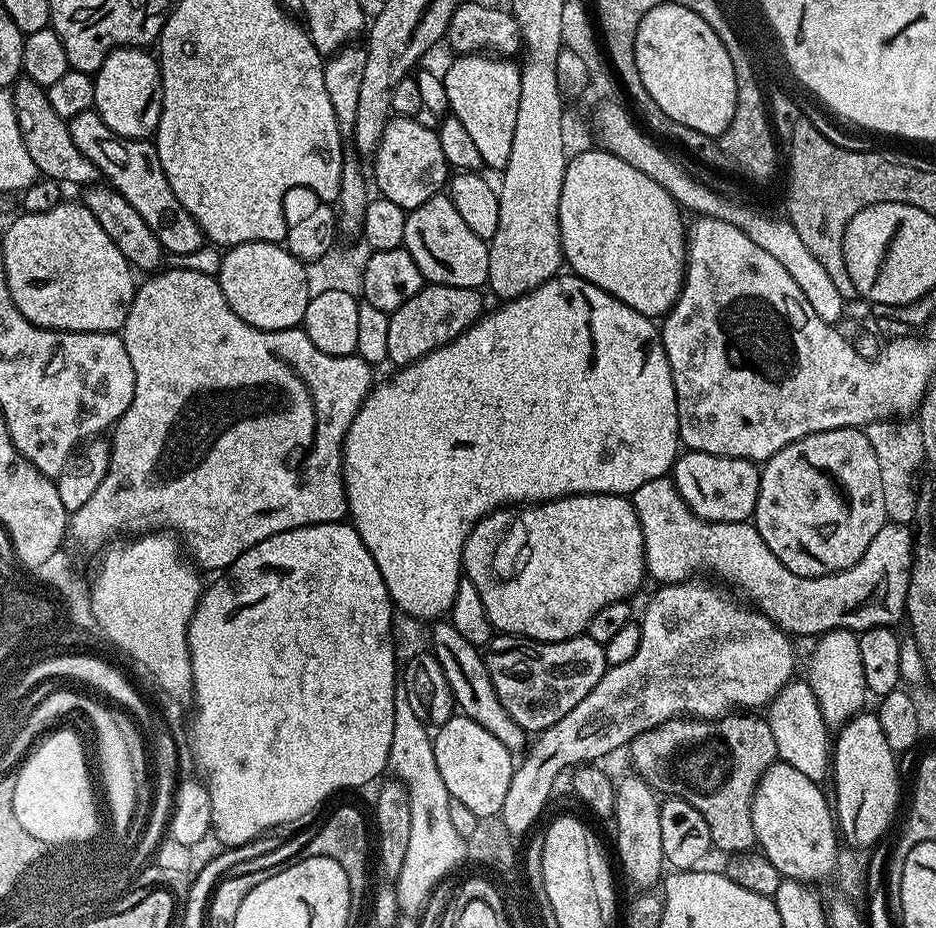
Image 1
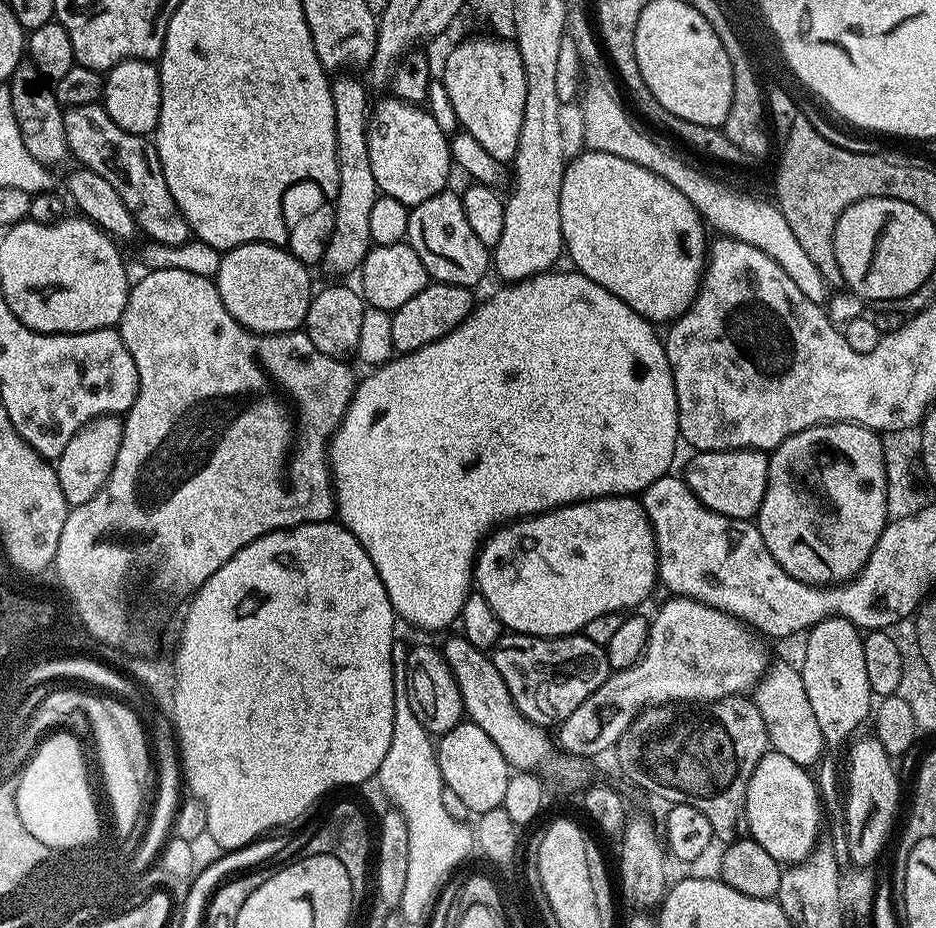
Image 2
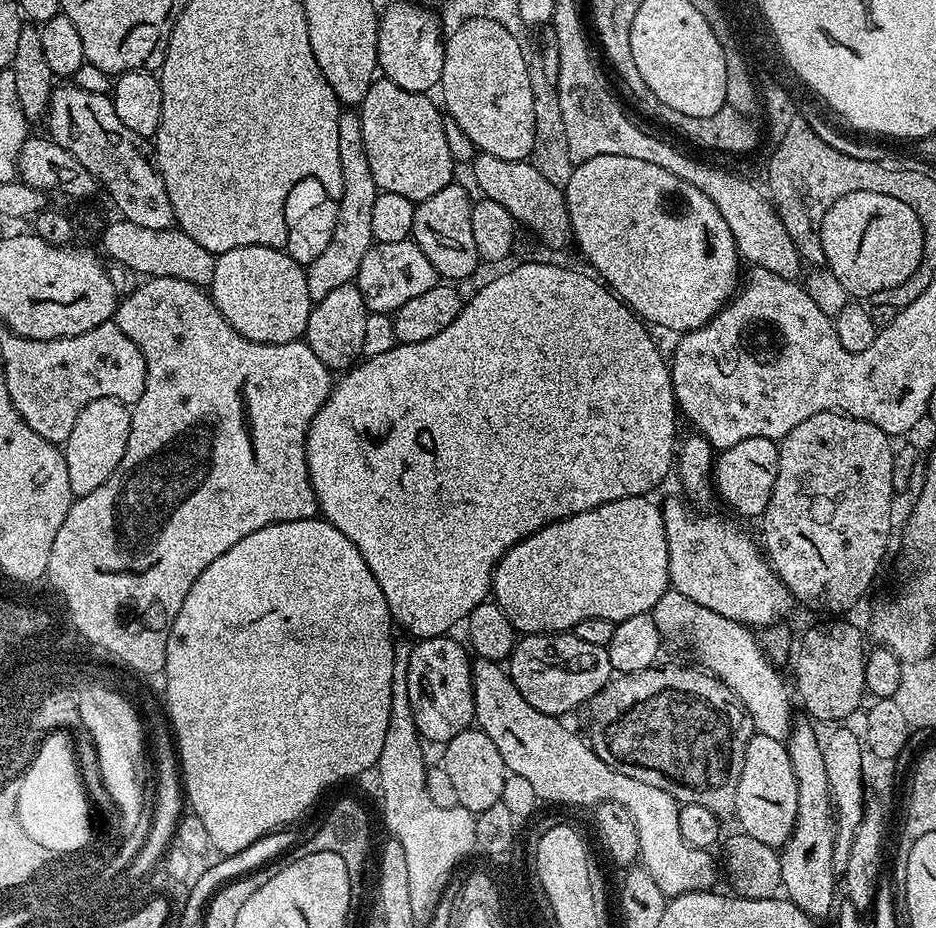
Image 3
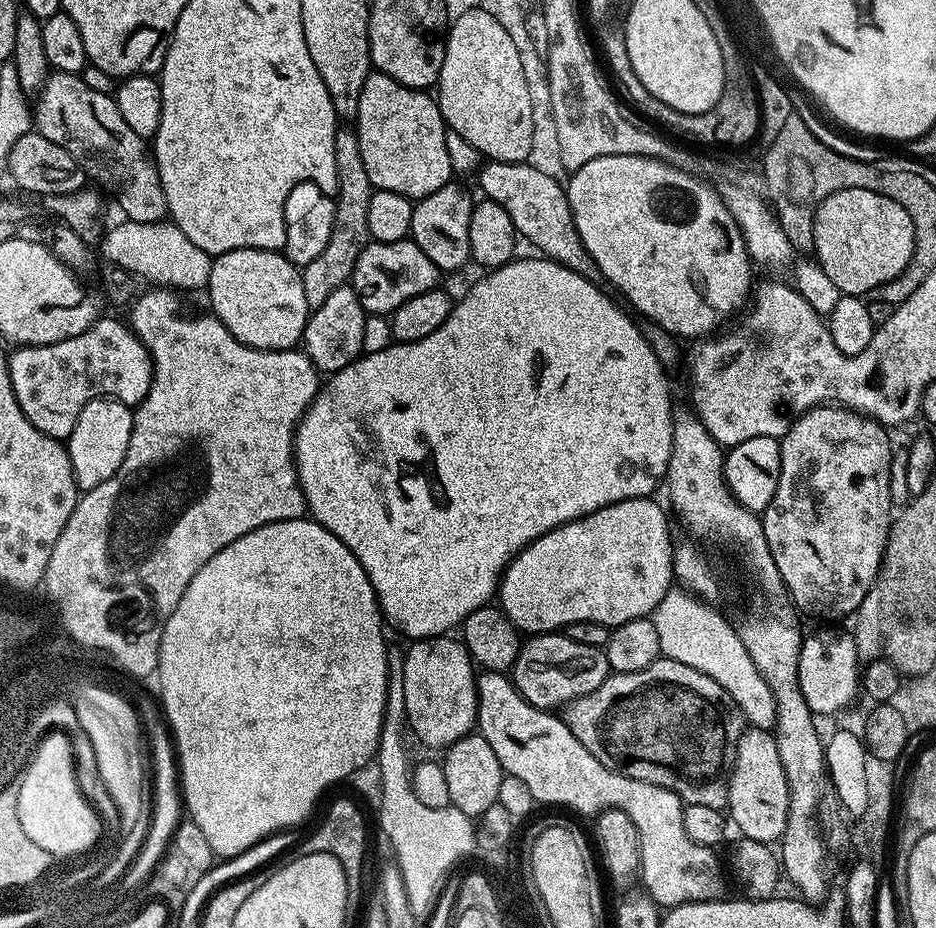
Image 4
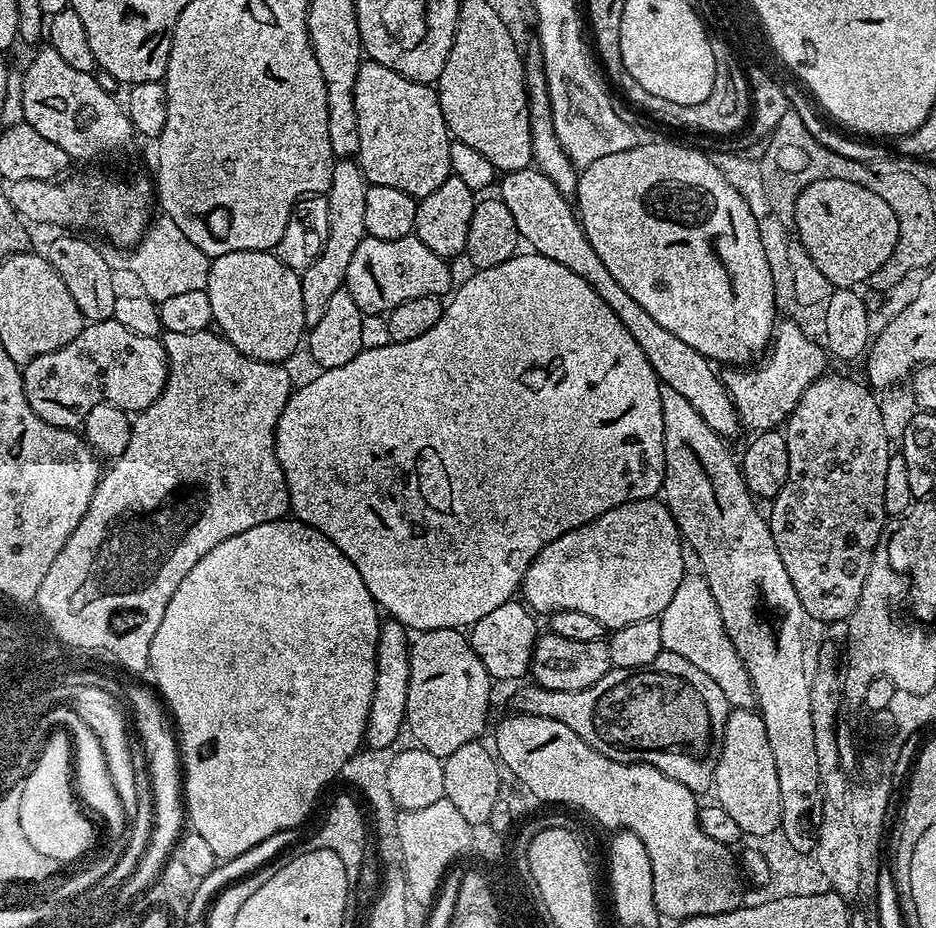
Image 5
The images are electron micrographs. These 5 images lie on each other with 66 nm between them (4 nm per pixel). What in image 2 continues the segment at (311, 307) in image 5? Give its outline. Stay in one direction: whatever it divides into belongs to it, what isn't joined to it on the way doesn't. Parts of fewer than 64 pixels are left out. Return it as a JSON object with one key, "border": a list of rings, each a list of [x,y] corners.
{"border":[[[338,78],[331,83],[335,118],[335,156],[338,158],[339,190],[333,203],[334,226],[327,244],[326,254],[320,263],[330,278],[342,278],[344,274],[355,273],[363,264],[372,247],[370,238],[371,207],[380,195],[374,172],[370,169],[368,142],[368,118],[370,100],[363,86],[354,78]]]}

